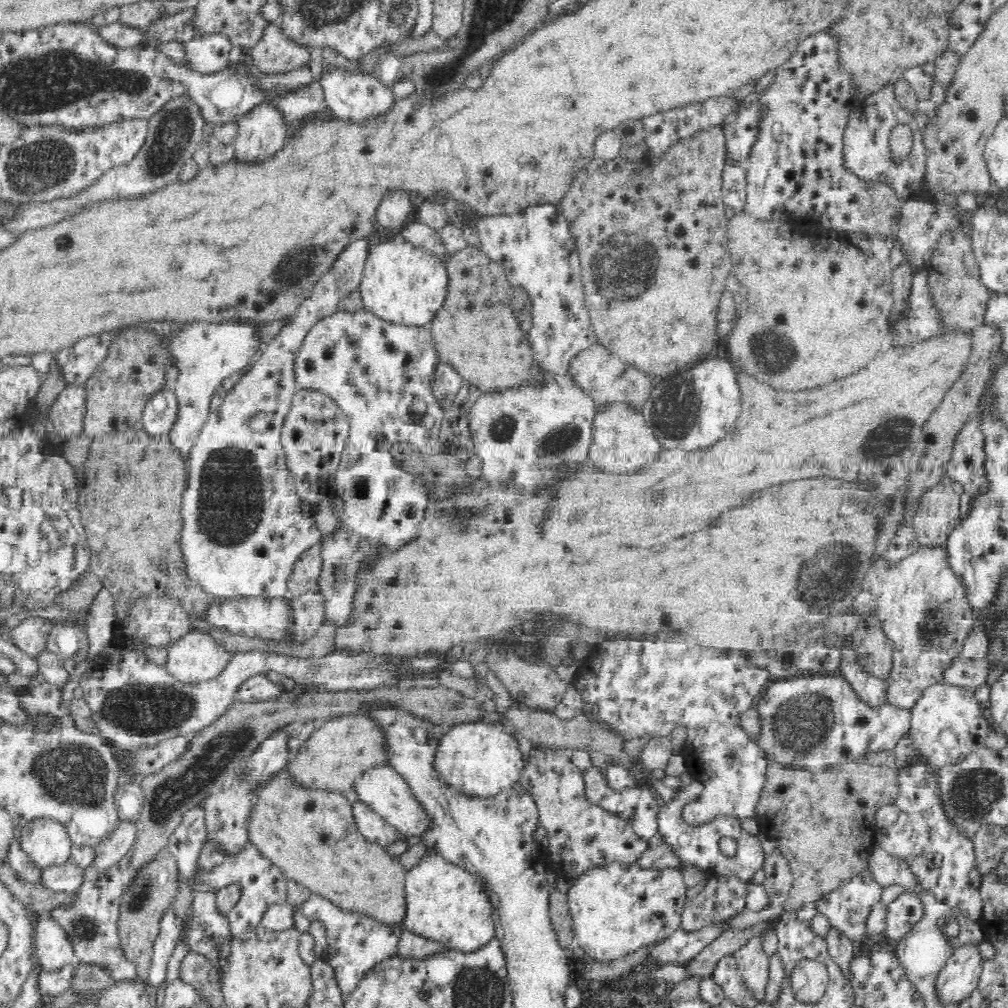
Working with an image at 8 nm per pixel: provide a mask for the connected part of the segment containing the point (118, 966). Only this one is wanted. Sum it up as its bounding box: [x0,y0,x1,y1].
[52,851,137,981]

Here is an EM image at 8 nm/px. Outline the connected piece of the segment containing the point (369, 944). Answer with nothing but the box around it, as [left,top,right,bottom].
[299,893,400,996]

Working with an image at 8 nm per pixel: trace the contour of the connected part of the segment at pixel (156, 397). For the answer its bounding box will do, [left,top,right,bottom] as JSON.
[140,391,178,435]

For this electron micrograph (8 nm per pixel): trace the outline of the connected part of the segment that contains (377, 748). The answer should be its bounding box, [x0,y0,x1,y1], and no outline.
[287,714,388,792]

